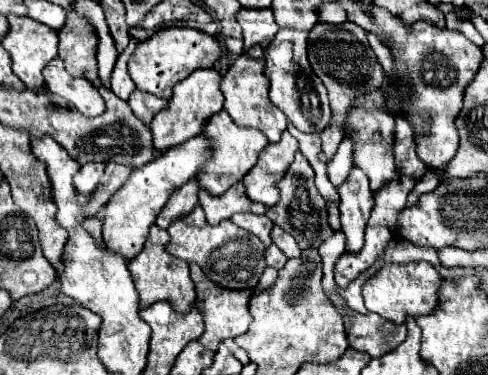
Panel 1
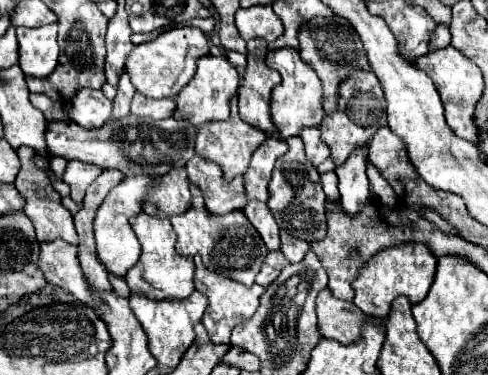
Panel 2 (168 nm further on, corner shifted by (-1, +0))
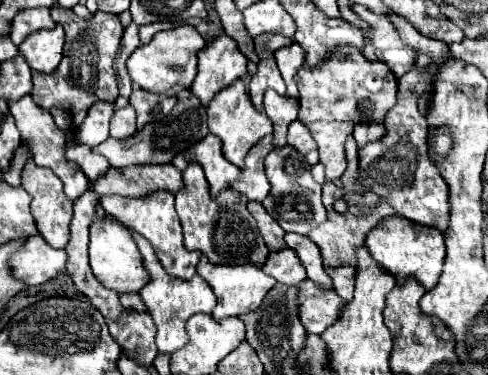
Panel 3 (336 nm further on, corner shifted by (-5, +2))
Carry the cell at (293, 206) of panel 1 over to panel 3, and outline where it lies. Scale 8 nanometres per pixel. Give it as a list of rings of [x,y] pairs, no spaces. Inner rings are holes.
[[[281,146],[273,148],[273,152],[265,158],[265,170],[267,178],[271,182],[269,196],[261,202],[265,204],[267,212],[279,222],[279,226],[285,232],[295,232],[307,236],[309,230],[313,230],[317,224],[325,222],[325,206],[321,202],[321,184],[313,180],[311,164],[299,154],[293,146]]]

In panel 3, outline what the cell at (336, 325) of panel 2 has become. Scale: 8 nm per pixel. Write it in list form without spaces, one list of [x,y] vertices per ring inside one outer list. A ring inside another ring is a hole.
[[[309,278],[301,282],[299,316],[309,334],[323,334],[341,314],[345,300],[337,296],[335,288],[317,288]]]

